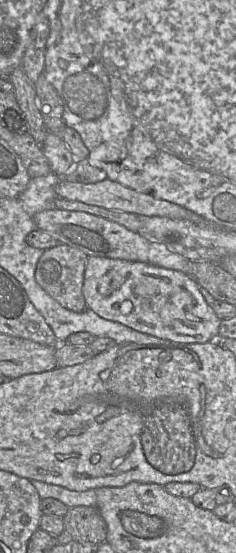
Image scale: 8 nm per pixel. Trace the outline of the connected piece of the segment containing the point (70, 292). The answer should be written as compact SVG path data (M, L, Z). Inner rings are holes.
M65 244L46 249L37 263L35 280L62 307L84 312L87 305L83 282L88 258L84 252Z

